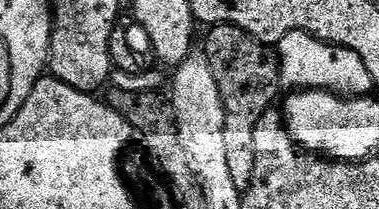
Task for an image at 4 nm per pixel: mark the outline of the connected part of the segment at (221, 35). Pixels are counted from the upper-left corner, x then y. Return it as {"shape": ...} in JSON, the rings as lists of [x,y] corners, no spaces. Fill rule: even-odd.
{"shape":[[[214,24],[205,36],[203,50],[207,54],[207,62],[211,62],[211,74],[215,74],[215,82],[219,82],[219,94],[223,98],[225,125],[223,126],[223,142],[227,153],[227,166],[231,170],[231,178],[239,191],[245,193],[251,178],[255,174],[255,126],[265,112],[274,107],[273,99],[281,88],[281,70],[277,67],[277,54],[270,45],[247,34],[247,30],[239,30],[239,26],[230,24]]]}

